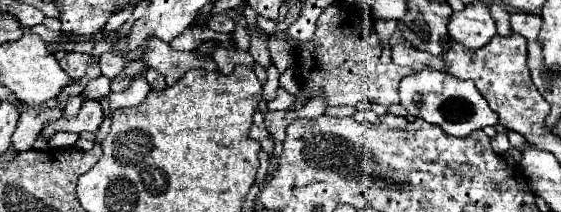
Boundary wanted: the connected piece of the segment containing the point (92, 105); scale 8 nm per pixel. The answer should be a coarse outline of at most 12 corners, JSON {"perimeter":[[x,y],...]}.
{"perimeter":[[84,100],[74,118],[46,122],[40,136],[96,132],[102,124],[98,100]]}

